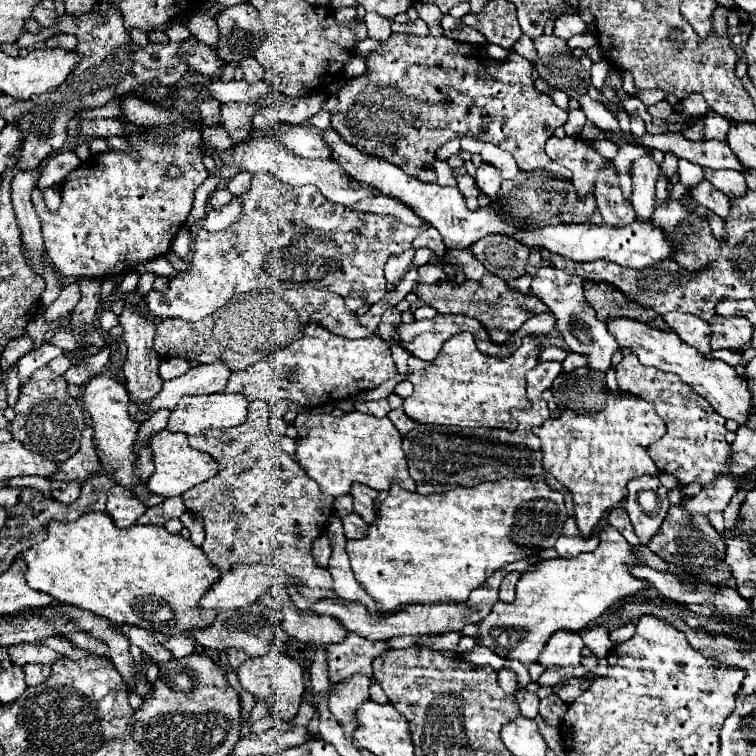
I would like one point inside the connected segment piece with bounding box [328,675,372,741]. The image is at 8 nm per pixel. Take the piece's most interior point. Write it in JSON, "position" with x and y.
{"position":[351,693]}

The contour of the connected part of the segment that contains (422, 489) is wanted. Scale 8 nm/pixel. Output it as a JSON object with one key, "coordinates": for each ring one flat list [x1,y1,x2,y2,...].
{"coordinates":[[416,425,404,435,404,453,408,459,410,477,416,481,420,495,444,493,454,487,474,487,480,481,542,477,540,439,530,429,496,429,496,441,476,435,464,435,458,427,446,425]]}

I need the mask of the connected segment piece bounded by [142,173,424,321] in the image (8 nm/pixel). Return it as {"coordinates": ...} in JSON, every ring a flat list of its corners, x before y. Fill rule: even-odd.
{"coordinates":[[256,173,252,177,250,189,238,199,242,205,240,219,220,233,208,233,200,229,194,237,194,261,190,263,186,273,170,279,170,287,166,291,150,291,142,297,152,317,180,317,184,321,200,321,212,315,216,309,224,307,234,295,248,293,260,287,272,287,278,283,284,283,290,289,328,289,332,293,338,293,346,301,348,311,356,313,360,307,374,305,386,295,386,261,394,253,400,255,410,249,414,237,424,231,424,227,408,227,390,215,364,214,349,210,343,205,332,204,314,185,288,187,266,173]]}

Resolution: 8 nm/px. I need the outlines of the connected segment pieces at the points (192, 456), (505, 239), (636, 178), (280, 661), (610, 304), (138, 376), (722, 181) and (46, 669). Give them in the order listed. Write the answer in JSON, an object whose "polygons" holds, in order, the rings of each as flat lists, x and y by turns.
{"polygons":[[[162,429,152,437,150,449,152,449,152,459,154,459,156,471,150,475,146,485,152,493,158,493,158,495,166,495,166,497,182,495,190,487,204,483,218,471,218,463,208,453,188,447,188,439,184,433,172,433,168,429]],[[500,233,486,235,486,239,476,241,470,249,488,269,492,269,492,273,496,273,498,277,502,275,500,279,504,281,522,277,530,255,530,251,522,243]],[[644,155,630,165,632,173,632,205,636,211,636,219,640,223,648,223,656,205,656,181,660,167,652,155]],[[282,649,278,651,270,651,268,655,254,655,248,661,244,661,238,667,238,677,240,683,246,691,250,691,252,695,256,695,256,699,272,699,272,709,270,715,276,719,276,725,292,719,298,713,300,701,302,701,302,693,304,693,304,669,300,667,300,663,290,657,288,653,284,653]],[[584,283,584,297,594,307,596,317,600,321,608,323,608,321,626,317,626,319,642,321,660,331,670,331,670,327,654,309,646,309,630,301,622,291,618,291,610,283]],[[130,305,124,307,122,315,120,315,120,325,124,329,124,343,128,347,126,351,126,361,124,361,124,375,126,375,126,391,130,393,130,401,134,403,144,403,144,399,150,399,156,391,160,391,162,387,162,379,158,375,158,365,160,365,160,355,156,355,156,351,152,349,154,343,154,329,156,325,142,317,140,311,132,309]],[[704,169,704,179,710,181,716,189,720,189,726,195,742,197,748,191,746,179,744,179,744,175,740,171,732,171,732,169,726,169,726,171]],[[24,665,22,669,26,673,26,685,30,685,30,687,40,685,50,675,50,665]]]}

